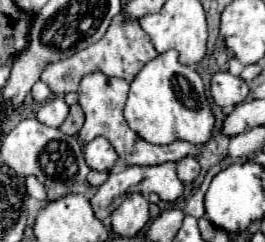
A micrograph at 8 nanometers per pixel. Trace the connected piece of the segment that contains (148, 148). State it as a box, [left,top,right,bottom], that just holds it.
[78,74,200,166]

